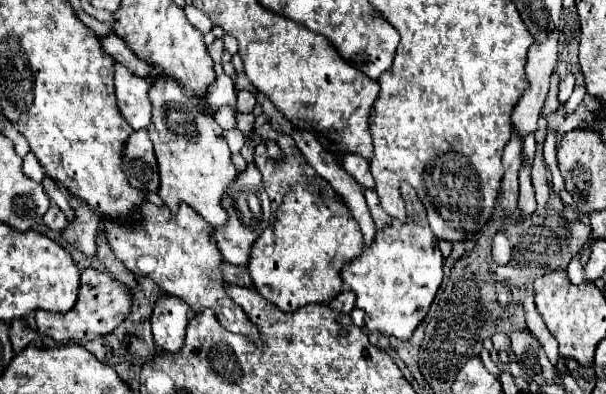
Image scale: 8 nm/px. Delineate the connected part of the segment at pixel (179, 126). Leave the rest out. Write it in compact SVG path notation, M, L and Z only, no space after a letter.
M158 78L156 84L150 90L150 100L152 100L152 124L148 126L150 140L154 142L154 152L158 158L158 168L160 168L160 190L158 194L162 196L164 204L170 208L170 212L176 216L176 210L180 204L188 204L192 210L196 210L206 222L212 226L224 226L228 222L228 214L222 208L222 198L224 190L228 190L232 178L240 174L240 170L232 162L232 152L226 144L224 130L218 126L218 122L208 116L202 106L198 106L196 100L188 98L182 94L180 84L170 78Z

